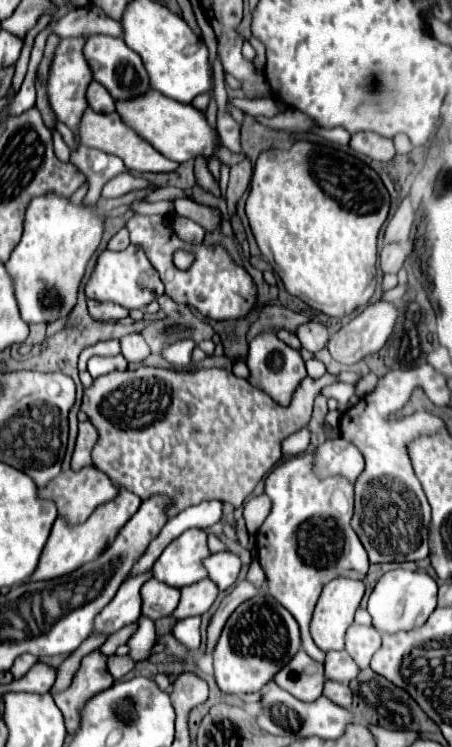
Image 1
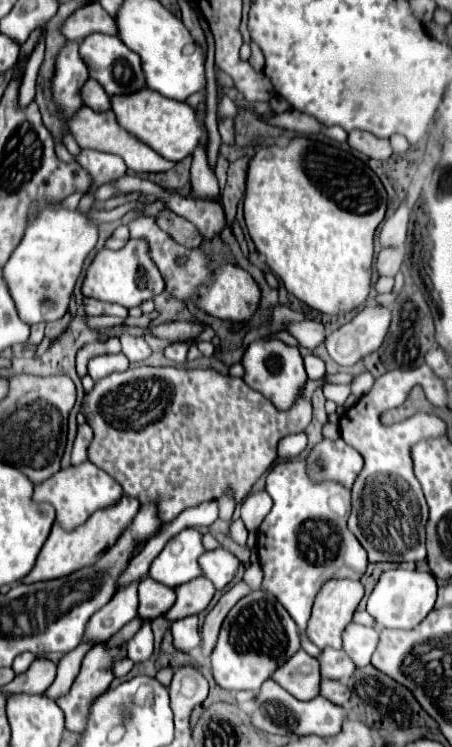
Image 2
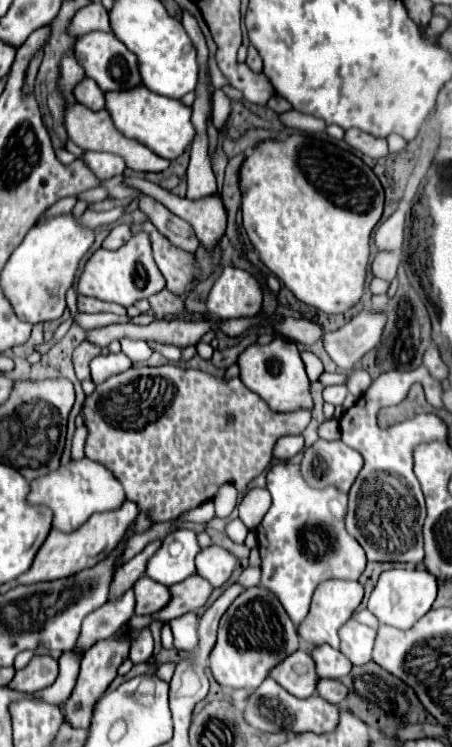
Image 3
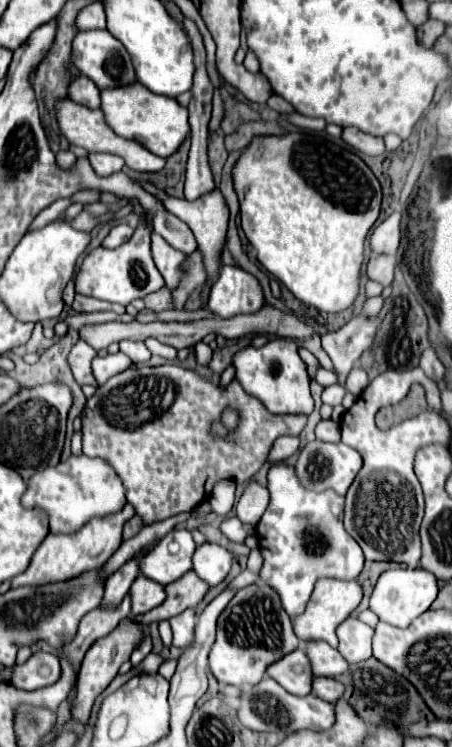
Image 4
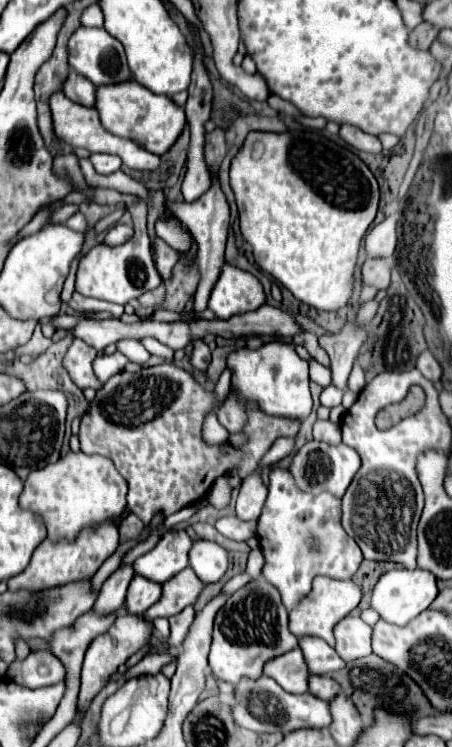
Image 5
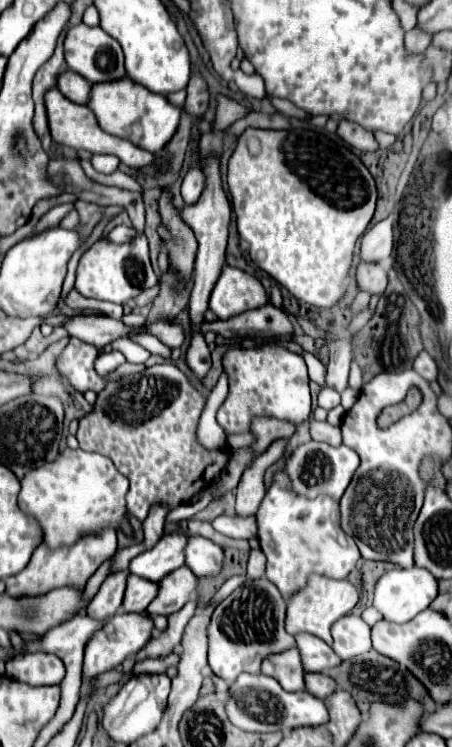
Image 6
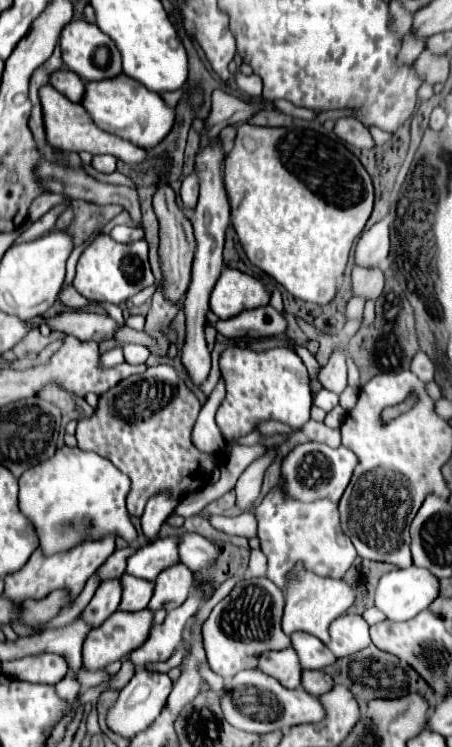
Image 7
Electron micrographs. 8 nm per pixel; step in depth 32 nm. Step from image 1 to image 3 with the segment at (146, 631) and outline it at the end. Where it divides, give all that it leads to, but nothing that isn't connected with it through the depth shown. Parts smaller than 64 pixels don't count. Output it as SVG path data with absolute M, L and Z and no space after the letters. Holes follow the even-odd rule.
M148 628L140 630L140 634L138 634L138 638L134 640L132 650L130 650L130 660L132 660L132 664L146 662L146 660L153 655L153 649L154 640L150 630L148 630Z

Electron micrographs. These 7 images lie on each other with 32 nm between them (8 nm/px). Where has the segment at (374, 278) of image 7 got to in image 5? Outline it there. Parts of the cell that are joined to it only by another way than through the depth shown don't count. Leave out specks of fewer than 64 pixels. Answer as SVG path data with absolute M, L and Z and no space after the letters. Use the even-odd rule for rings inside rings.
M366 260L360 266L362 286L374 286L376 290L386 290L390 284L390 268L384 260Z

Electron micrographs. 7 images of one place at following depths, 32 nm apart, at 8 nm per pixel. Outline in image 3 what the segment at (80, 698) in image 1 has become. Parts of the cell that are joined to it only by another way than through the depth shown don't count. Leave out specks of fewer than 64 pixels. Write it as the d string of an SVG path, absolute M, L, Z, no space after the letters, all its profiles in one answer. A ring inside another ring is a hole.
M116 632L112 634L108 640L100 640L96 642L82 658L82 664L80 664L80 676L76 680L76 686L70 694L68 700L64 700L64 712L66 712L66 722L70 722L72 726L76 728L86 728L88 730L88 724L90 724L90 718L92 718L92 710L94 710L94 704L96 700L104 694L104 690L110 686L110 682L116 678L116 670L118 666L128 658L130 654L130 644L134 640L134 632Z

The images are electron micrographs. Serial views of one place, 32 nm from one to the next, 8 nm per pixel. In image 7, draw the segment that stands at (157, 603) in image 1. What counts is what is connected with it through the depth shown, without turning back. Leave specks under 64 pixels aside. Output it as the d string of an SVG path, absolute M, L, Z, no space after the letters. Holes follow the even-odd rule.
M130 574L120 576L120 586L122 586L120 610L126 610L126 612L136 612L136 610L146 608L146 604L152 598L152 590L154 590L152 582L134 578Z

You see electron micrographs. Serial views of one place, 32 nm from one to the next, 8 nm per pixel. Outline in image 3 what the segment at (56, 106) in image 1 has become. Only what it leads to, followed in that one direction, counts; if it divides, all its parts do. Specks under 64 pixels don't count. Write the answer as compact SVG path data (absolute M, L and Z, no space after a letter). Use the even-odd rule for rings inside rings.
M70 50L64 58L62 58L62 76L60 76L60 88L64 90L64 102L74 104L74 96L72 96L72 88L84 78L84 70L82 66L76 62L74 52Z

